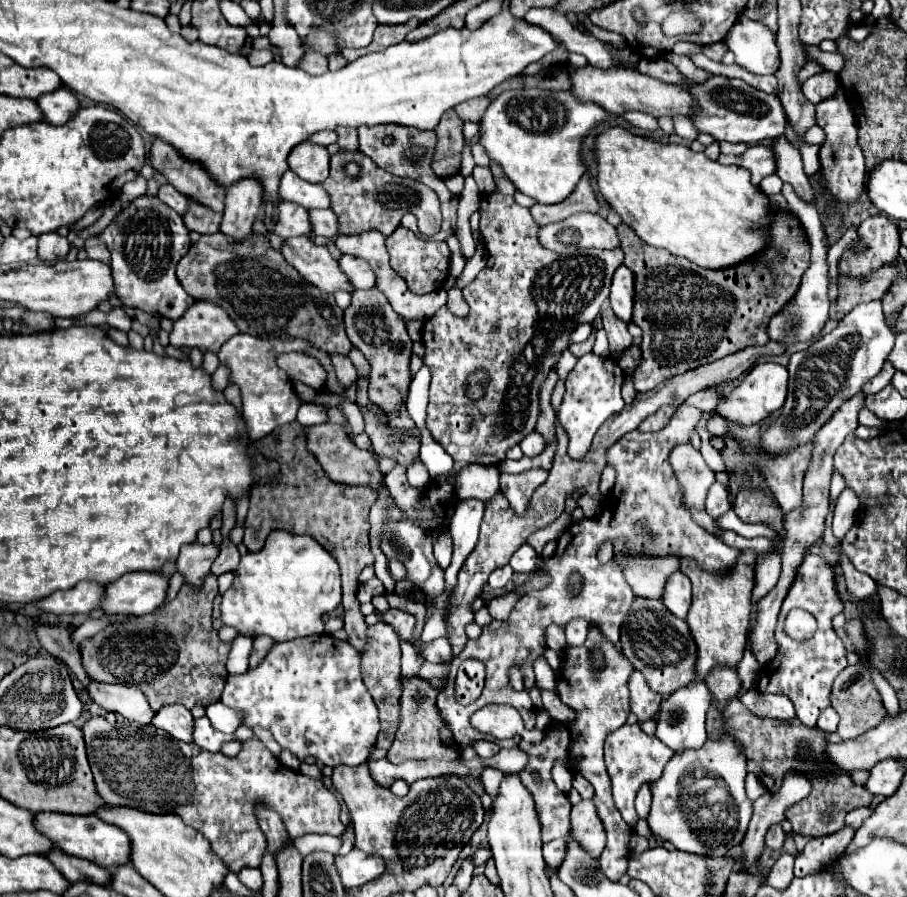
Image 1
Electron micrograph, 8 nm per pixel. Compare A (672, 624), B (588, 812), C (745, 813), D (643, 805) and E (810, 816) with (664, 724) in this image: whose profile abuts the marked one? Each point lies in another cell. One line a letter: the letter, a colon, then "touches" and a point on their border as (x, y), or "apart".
A: touches (681, 687)
B: apart
C: touches (692, 748)
D: apart
E: touches (705, 720)

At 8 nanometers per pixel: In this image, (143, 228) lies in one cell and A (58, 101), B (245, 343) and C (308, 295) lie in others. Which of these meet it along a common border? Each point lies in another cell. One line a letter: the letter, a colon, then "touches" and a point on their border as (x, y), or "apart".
A: apart
B: apart
C: touches (177, 276)

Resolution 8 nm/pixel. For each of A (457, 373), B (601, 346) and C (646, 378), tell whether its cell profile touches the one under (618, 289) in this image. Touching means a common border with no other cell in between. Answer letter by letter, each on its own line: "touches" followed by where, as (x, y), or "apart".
A: touches (610, 283)
B: apart
C: touches (633, 287)

